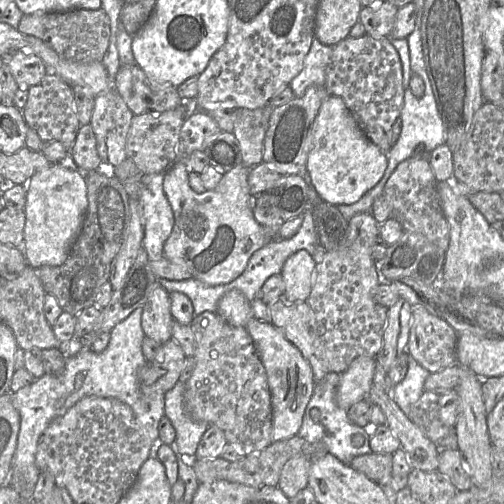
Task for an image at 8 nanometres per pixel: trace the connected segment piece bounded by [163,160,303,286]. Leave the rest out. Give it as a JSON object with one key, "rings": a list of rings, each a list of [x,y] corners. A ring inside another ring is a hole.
{"rings":[[[176,160],[165,172],[163,189],[174,213],[172,232],[164,244],[164,257],[188,269],[193,278],[211,286],[228,284],[245,270],[252,254],[274,239],[294,236],[303,215],[285,221],[276,238],[268,237],[251,211],[250,168],[243,164],[223,174],[218,185],[201,194],[189,185],[187,162]]]}

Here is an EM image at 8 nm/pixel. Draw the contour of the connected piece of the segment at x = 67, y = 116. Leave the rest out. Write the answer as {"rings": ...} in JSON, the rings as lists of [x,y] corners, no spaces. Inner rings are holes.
{"rings":[[[47,73],[37,85],[29,87],[27,91],[28,100],[22,111],[27,126],[33,129],[44,143],[58,141],[70,152],[81,126],[74,109],[72,87],[57,75]]]}

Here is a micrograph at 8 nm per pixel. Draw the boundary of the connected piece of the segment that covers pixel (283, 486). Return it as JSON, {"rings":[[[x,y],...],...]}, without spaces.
{"rings":[[[297,454],[284,465],[277,487],[291,499],[308,487],[308,473],[311,460],[304,454]]]}

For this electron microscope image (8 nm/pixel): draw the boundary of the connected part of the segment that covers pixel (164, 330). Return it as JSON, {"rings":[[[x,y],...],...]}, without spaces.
{"rings":[[[157,281],[143,306],[141,326],[144,334],[162,345],[172,339],[173,321],[169,292]]]}

